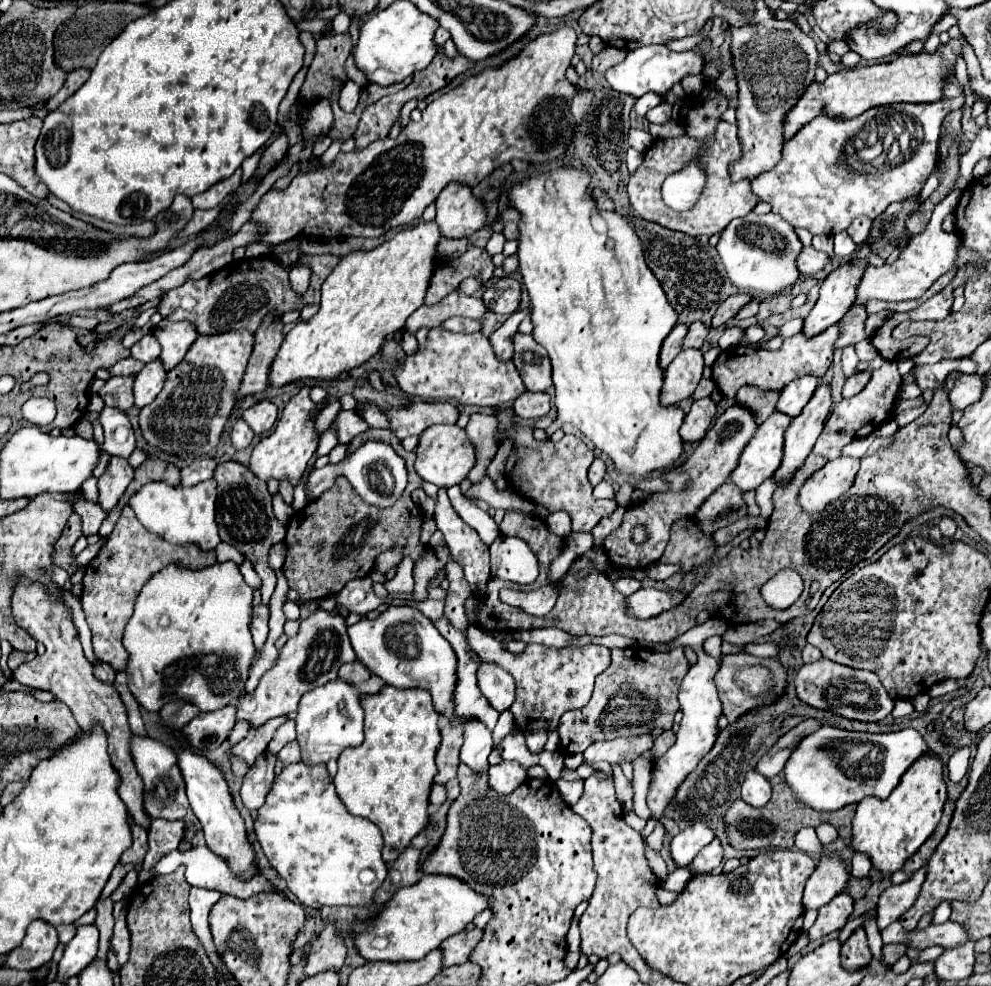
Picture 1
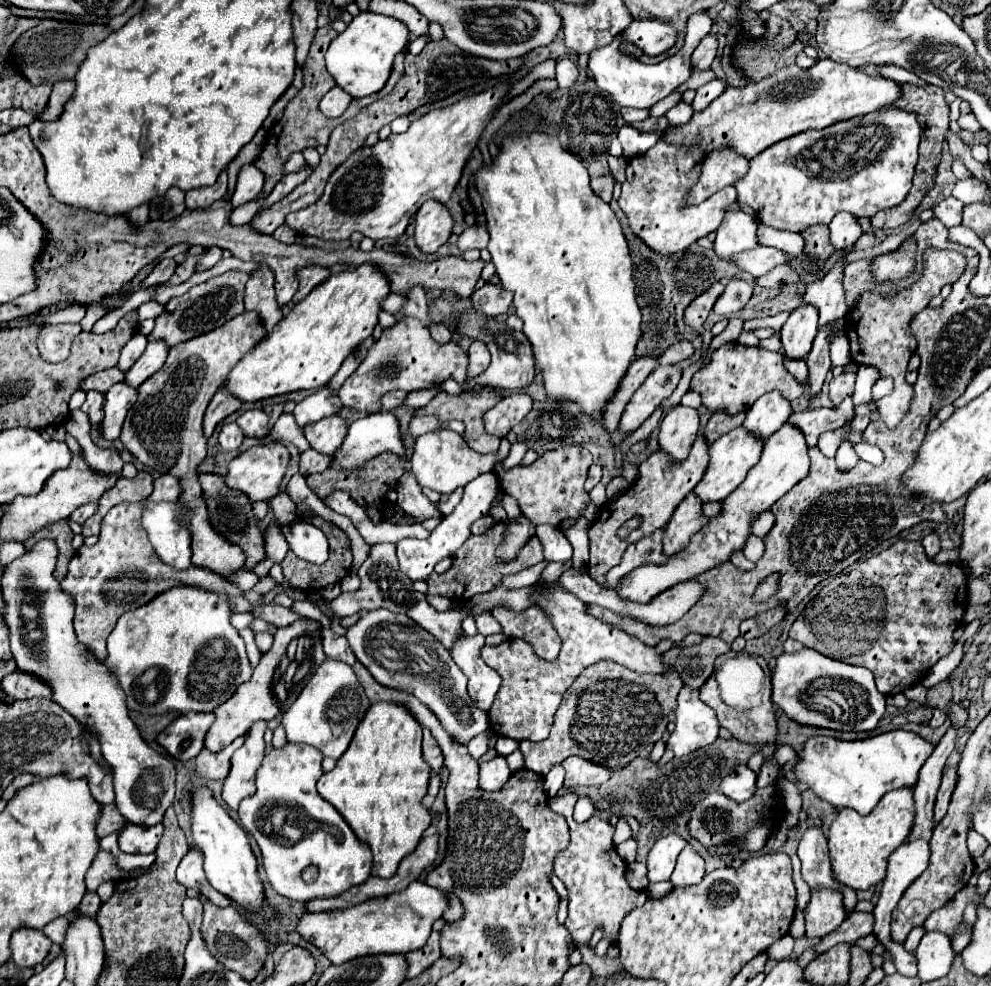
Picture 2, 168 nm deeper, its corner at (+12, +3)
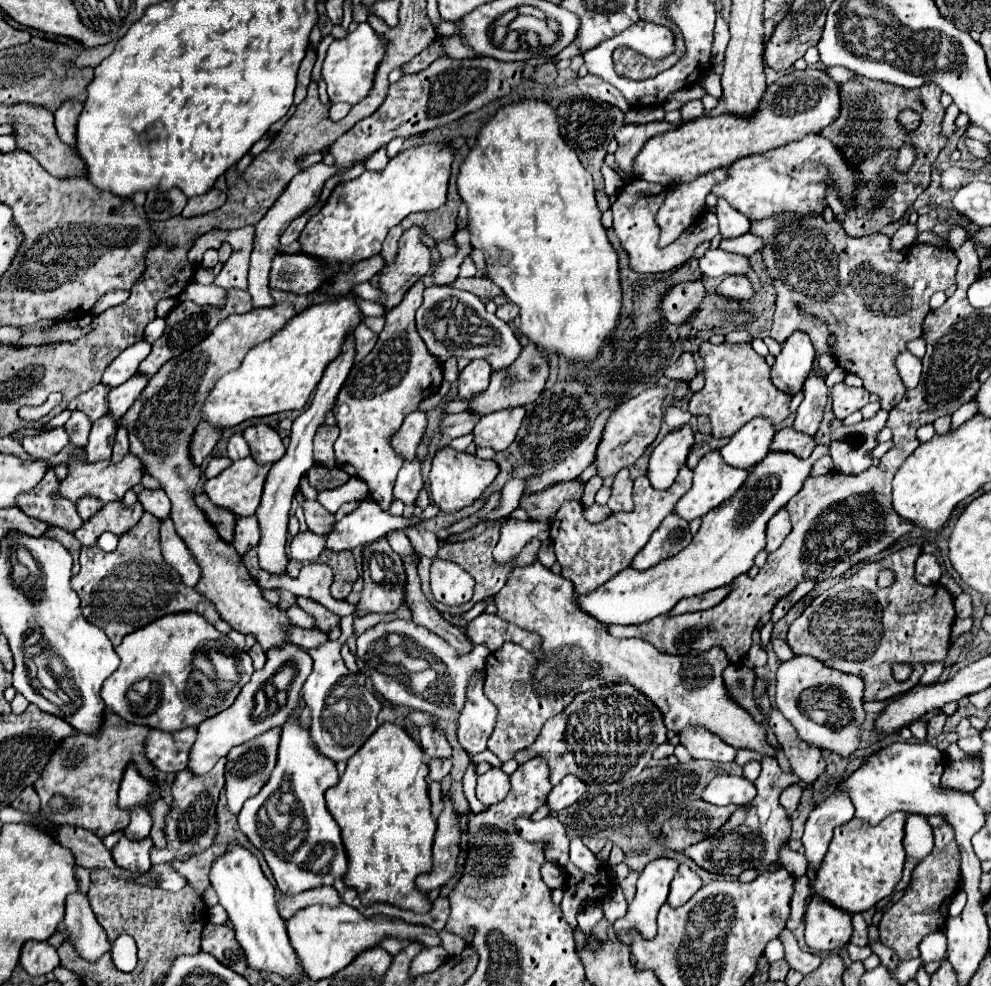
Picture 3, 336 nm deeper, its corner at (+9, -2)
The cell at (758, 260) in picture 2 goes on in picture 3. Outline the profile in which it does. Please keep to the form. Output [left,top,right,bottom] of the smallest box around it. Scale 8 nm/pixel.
[699,250,753,278]

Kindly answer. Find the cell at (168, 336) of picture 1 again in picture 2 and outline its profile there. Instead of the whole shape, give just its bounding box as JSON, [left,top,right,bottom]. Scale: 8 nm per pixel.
[124,343,168,387]

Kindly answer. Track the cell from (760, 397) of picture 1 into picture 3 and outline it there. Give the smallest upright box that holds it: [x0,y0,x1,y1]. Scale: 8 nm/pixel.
[687,434,729,468]

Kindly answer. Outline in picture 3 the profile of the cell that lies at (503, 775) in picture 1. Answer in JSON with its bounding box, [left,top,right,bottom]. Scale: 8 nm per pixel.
[477,768,511,806]

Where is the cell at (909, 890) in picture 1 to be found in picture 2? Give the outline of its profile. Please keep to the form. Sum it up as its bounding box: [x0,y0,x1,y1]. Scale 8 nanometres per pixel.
[814,911,872,955]

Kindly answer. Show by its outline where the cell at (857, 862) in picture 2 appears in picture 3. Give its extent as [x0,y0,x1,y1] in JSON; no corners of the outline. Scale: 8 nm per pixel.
[813,812,907,914]

